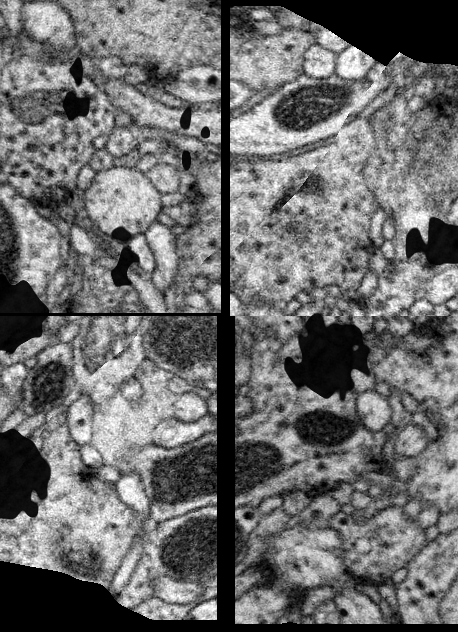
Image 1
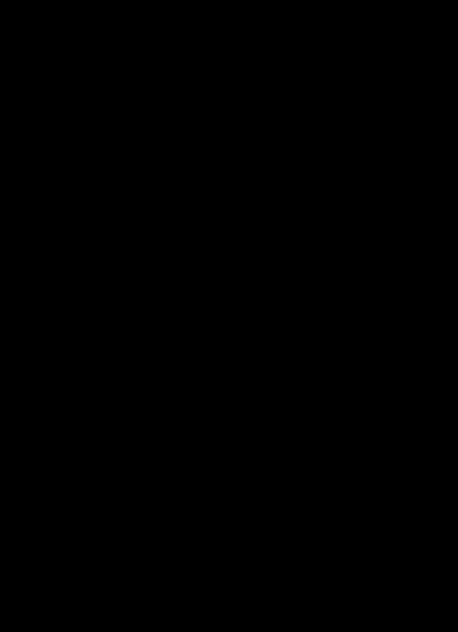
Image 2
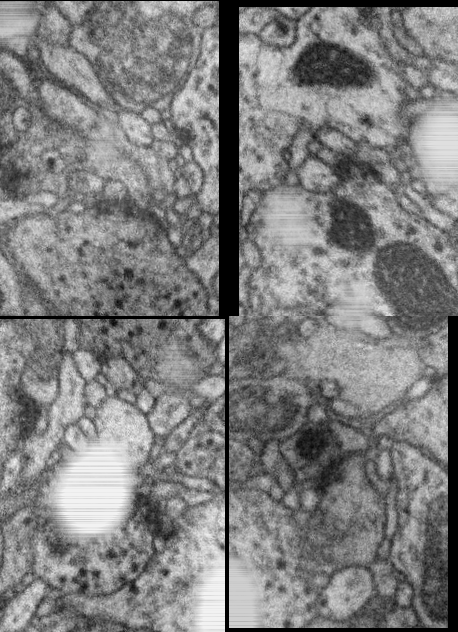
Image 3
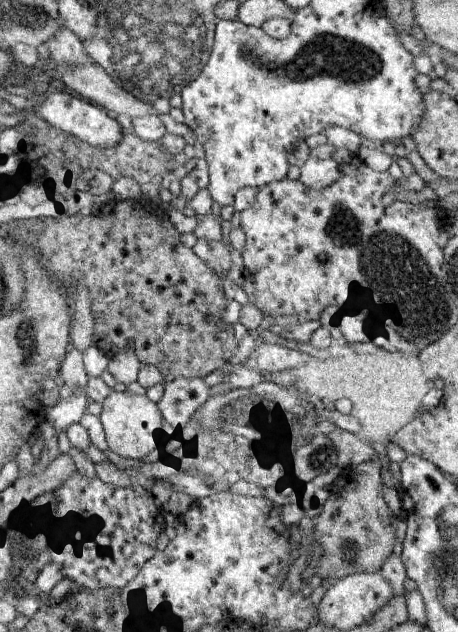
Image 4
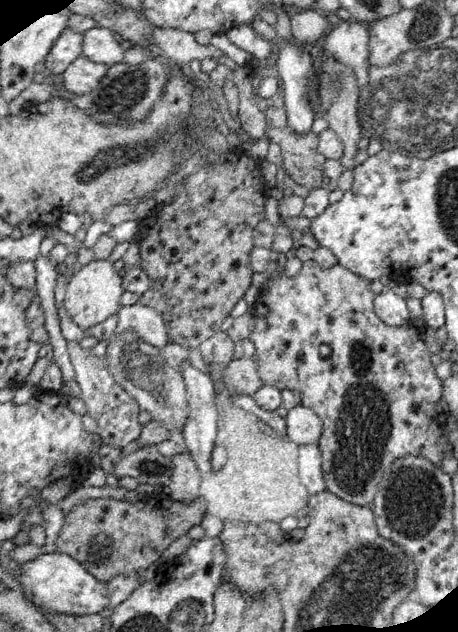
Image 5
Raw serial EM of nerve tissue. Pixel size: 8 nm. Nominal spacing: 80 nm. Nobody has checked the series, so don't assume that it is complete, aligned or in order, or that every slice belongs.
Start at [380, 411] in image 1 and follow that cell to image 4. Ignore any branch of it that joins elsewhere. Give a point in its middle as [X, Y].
[316, 174]

